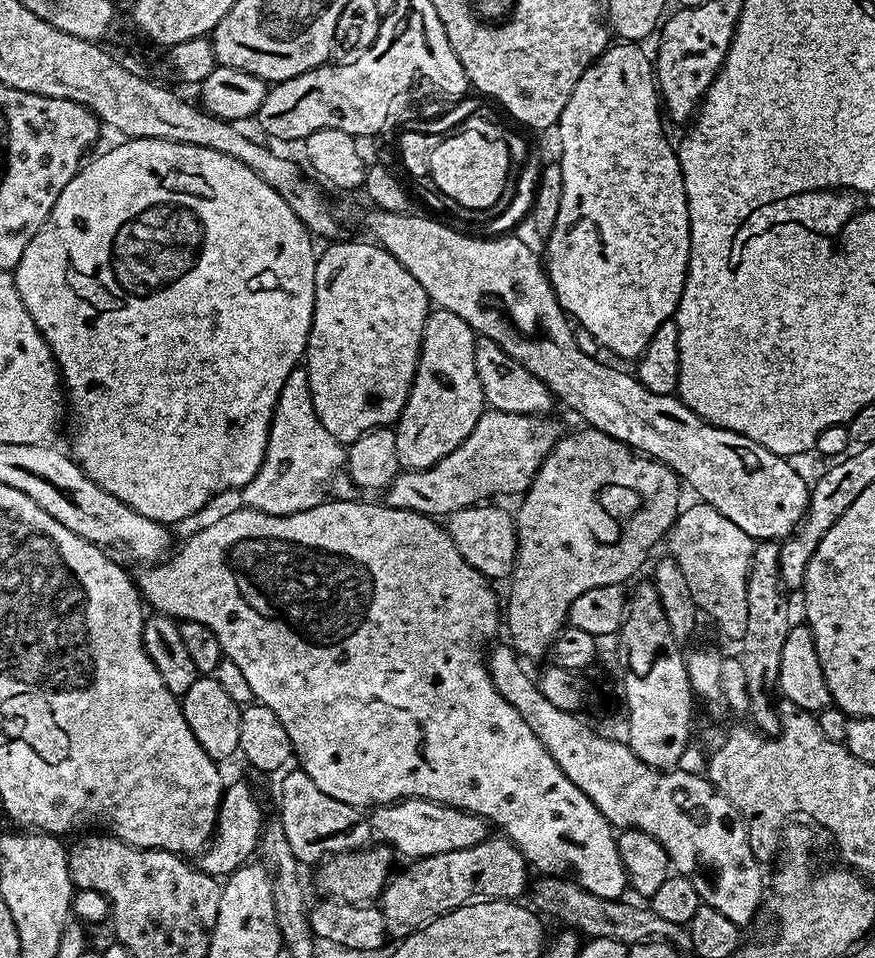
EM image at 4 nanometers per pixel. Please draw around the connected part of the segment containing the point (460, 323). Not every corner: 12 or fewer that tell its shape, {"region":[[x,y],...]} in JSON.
{"region":[[424,323],[394,425],[401,469],[429,468],[486,411],[477,333]]}

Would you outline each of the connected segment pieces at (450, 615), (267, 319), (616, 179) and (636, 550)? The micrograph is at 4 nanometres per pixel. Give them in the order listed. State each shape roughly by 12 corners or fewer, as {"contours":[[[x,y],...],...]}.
{"contours":[[[239,506],[145,567],[322,794],[621,899],[433,517]],[[218,150],[89,159],[14,270],[102,490],[256,478],[318,252]],[[616,42],[558,121],[548,280],[639,361],[690,258],[654,64]],[[561,435],[515,509],[507,639],[547,657],[679,513],[674,470]]]}

